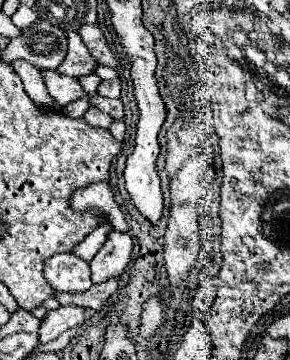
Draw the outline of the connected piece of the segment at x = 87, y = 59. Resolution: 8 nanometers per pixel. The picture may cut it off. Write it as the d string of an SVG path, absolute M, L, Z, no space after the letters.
M73 30L67 32L69 38L69 50L65 60L59 64L57 72L65 74L65 76L73 76L73 78L83 78L89 76L97 70L97 62L93 62L93 56L89 54L89 48L83 46L81 36Z

